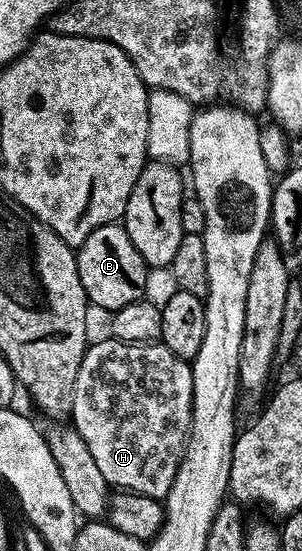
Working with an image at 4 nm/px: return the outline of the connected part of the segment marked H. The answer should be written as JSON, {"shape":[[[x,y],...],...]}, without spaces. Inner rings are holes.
{"shape":[[[109,340],[95,345],[93,342],[80,363],[72,428],[88,443],[88,451],[92,451],[92,459],[96,459],[96,467],[100,467],[107,485],[118,491],[165,499],[189,439],[193,403],[191,362],[181,361],[161,343]]]}

